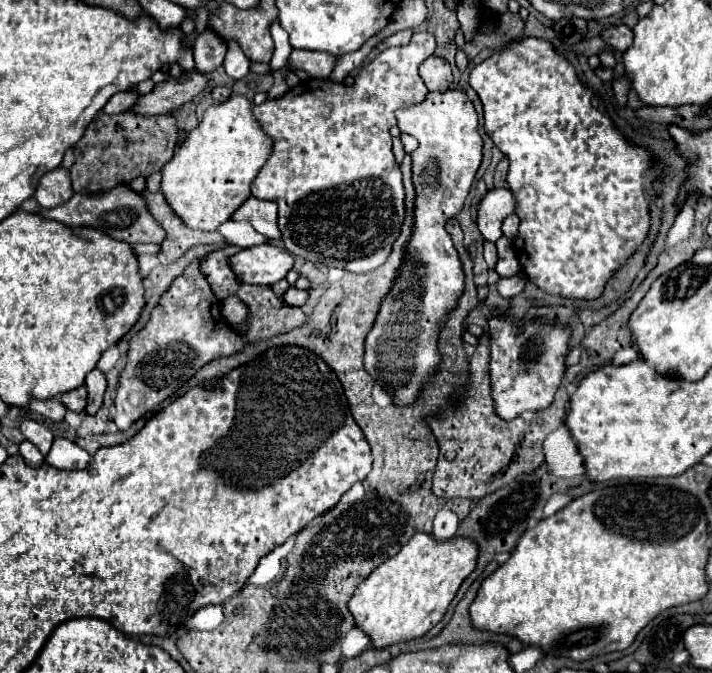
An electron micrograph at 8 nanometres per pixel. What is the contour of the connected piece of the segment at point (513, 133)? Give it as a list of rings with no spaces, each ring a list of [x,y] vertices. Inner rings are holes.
[[[525,38],[521,42],[511,44],[509,48],[493,54],[491,58],[483,60],[481,64],[477,64],[471,70],[471,78],[469,78],[471,88],[479,94],[481,102],[483,102],[483,112],[485,112],[485,132],[487,136],[493,140],[493,144],[509,158],[509,188],[517,198],[517,216],[521,218],[521,226],[519,226],[519,234],[515,238],[515,250],[521,258],[521,266],[523,272],[529,276],[529,280],[533,284],[537,284],[541,290],[549,292],[549,294],[561,294],[561,296],[575,296],[575,298],[585,298],[591,300],[595,296],[599,296],[603,292],[605,282],[613,276],[613,272],[625,264],[625,260],[633,254],[633,250],[645,240],[647,230],[649,230],[649,200],[653,196],[657,196],[653,182],[655,182],[655,172],[653,172],[653,156],[639,146],[633,146],[629,142],[625,142],[625,136],[619,134],[607,112],[605,110],[595,110],[595,92],[585,88],[573,66],[555,52],[553,44],[541,38]]]

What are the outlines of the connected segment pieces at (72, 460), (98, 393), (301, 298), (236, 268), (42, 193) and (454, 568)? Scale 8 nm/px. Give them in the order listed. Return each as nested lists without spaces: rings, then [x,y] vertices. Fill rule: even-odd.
[[[55,438],[53,448],[45,460],[49,466],[55,466],[59,470],[85,470],[91,456],[75,442],[65,438]]]
[[[93,368],[87,374],[85,384],[87,384],[87,390],[89,390],[89,398],[87,398],[85,412],[87,414],[95,414],[101,408],[101,404],[103,404],[103,394],[105,394],[105,388],[107,388],[105,374],[99,368]]]
[[[289,288],[283,296],[283,300],[289,304],[289,306],[303,306],[309,298],[309,292],[307,290],[299,290],[299,288]]]
[[[261,244],[233,254],[231,268],[245,284],[271,286],[293,268],[293,256],[273,244]]]
[[[59,166],[59,168],[47,172],[39,180],[39,186],[33,196],[39,202],[39,206],[43,206],[43,208],[55,208],[55,206],[61,206],[63,202],[67,202],[73,196],[69,170]]]
[[[415,534],[393,558],[377,566],[377,570],[373,570],[373,574],[369,574],[369,578],[365,578],[365,582],[361,582],[355,588],[347,604],[349,612],[355,618],[355,628],[363,630],[369,636],[371,646],[377,650],[427,634],[443,618],[461,582],[473,572],[475,562],[477,562],[477,546],[467,538],[451,538],[445,542],[437,542],[429,534]]]

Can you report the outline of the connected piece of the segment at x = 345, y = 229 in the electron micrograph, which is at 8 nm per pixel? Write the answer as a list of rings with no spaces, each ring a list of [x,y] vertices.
[[[415,32],[411,42],[399,48],[383,50],[373,62],[365,64],[355,76],[353,86],[331,80],[307,80],[291,88],[277,100],[265,100],[253,106],[261,130],[271,138],[273,148],[251,184],[251,194],[261,200],[275,200],[279,206],[279,230],[285,248],[311,262],[341,266],[355,274],[367,274],[379,268],[399,238],[405,220],[405,188],[399,164],[391,150],[389,128],[395,126],[395,110],[419,104],[427,96],[427,86],[419,76],[419,64],[433,56],[435,38],[429,32]]]

